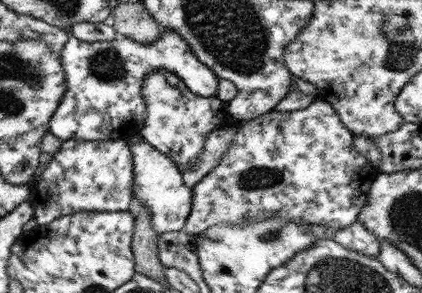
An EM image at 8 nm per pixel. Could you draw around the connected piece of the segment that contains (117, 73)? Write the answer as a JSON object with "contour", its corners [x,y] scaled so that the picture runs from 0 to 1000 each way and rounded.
{"contour":[[[410,96],[386,99],[377,130],[358,143],[325,143],[301,123],[280,123],[263,140],[211,147],[166,119],[159,147],[149,157],[142,201],[149,242],[154,242],[159,300],[154,300],[154,321],[149,321],[135,375],[121,396],[116,437],[130,468],[149,481],[164,474],[277,481],[277,474],[303,478],[313,464],[325,464],[334,447],[339,410],[344,410],[344,345],[334,324],[334,294],[363,232],[415,249],[434,273],[443,300],[472,331],[512,331],[514,297],[519,297],[521,263],[467,201],[448,143]]]}

